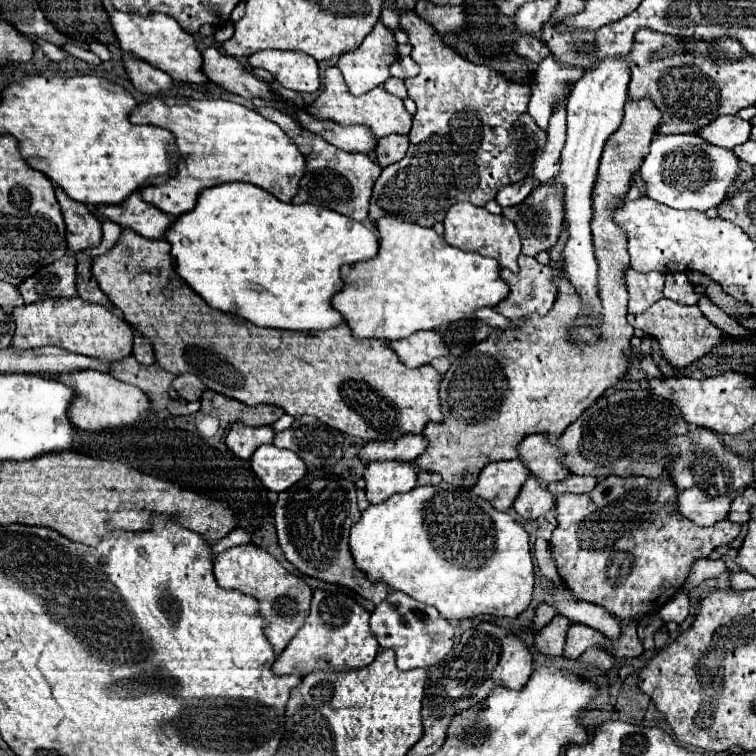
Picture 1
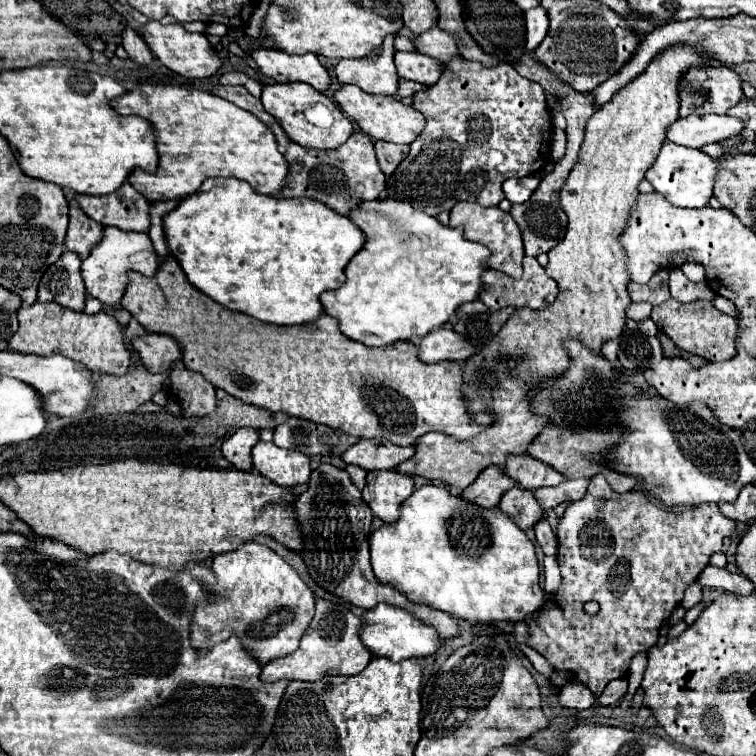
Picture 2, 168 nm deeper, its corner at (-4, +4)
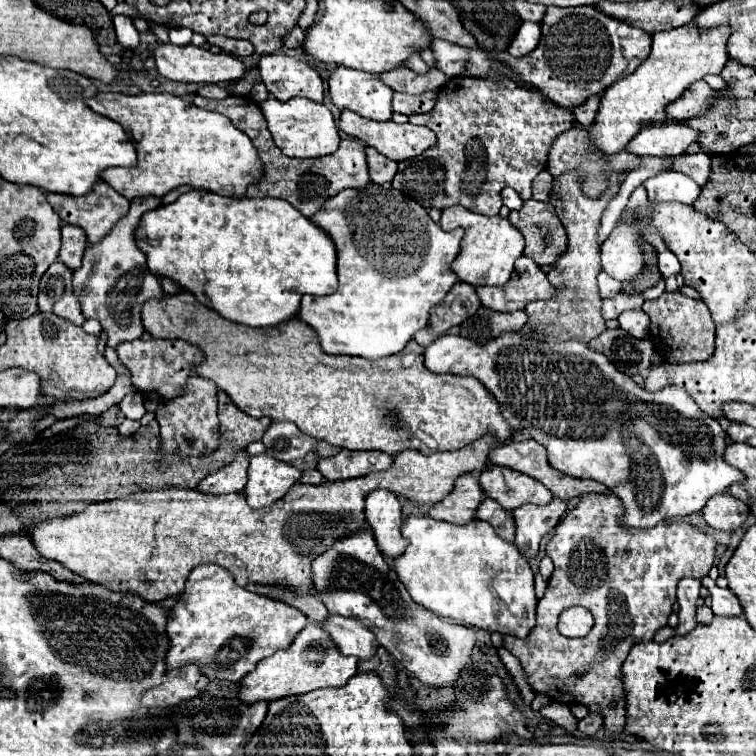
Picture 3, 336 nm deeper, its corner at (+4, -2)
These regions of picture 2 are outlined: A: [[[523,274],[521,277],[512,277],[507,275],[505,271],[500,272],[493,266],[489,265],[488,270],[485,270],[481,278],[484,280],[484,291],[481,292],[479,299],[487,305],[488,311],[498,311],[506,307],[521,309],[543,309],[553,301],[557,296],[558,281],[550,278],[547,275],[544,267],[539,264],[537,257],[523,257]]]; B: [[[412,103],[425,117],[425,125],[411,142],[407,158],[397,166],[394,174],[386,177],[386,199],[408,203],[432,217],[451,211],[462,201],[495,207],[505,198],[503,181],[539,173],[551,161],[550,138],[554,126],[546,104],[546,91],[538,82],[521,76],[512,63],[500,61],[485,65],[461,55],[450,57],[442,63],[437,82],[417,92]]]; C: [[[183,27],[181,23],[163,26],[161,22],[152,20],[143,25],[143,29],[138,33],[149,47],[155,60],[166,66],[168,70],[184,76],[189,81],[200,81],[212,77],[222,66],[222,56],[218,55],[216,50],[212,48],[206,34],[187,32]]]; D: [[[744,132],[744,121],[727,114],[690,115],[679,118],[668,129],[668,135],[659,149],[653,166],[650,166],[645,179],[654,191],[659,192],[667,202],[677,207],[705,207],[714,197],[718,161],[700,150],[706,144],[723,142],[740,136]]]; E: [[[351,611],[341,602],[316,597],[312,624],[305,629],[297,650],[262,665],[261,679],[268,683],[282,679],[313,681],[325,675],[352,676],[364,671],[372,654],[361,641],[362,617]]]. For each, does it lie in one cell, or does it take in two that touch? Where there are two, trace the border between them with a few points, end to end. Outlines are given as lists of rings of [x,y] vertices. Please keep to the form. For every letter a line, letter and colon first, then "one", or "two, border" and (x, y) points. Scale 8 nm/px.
A: one
B: one
C: one
D: two, border (666, 139), (683, 145), (699, 149)
E: one

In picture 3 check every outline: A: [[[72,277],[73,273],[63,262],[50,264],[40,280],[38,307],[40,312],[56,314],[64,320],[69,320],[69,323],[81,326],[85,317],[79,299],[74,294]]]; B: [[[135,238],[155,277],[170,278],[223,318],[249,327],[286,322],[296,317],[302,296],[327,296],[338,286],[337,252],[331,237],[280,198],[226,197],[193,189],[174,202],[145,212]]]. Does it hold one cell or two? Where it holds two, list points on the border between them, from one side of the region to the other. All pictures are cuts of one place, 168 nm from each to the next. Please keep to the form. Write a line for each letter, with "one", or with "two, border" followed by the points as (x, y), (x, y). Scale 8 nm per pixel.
A: one
B: one

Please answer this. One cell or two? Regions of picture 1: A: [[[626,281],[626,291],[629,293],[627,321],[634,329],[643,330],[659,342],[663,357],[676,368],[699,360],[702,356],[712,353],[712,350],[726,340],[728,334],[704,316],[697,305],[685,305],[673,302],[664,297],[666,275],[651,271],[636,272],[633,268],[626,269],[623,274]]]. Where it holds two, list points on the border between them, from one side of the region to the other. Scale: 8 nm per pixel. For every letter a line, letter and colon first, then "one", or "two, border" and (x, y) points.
A: two, border (664, 297), (658, 299), (639, 313), (628, 313)

